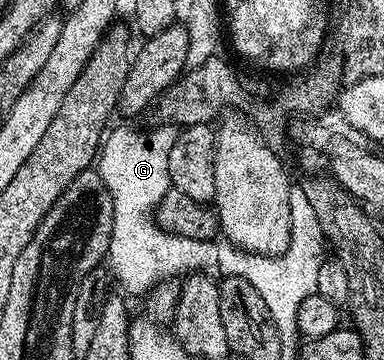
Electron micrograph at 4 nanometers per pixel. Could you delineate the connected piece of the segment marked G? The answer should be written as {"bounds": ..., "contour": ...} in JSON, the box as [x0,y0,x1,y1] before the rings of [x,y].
{"bounds":[96,127,221,297],"contour":[[[126,127],[111,128],[101,142],[96,163],[114,204],[114,226],[107,254],[111,272],[126,292],[141,297],[178,273],[199,273],[215,280],[221,276],[215,240],[170,234],[155,222],[155,207],[172,187],[169,157],[178,134],[175,128],[165,128],[148,133]]]}

